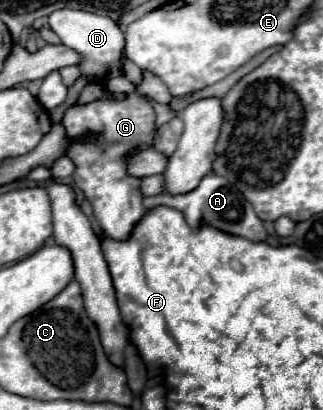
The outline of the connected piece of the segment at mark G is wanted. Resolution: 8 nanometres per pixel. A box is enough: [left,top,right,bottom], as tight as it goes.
[62,72,172,238]

